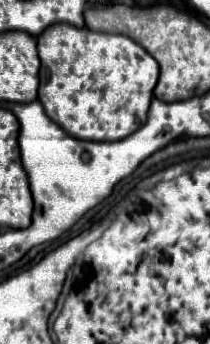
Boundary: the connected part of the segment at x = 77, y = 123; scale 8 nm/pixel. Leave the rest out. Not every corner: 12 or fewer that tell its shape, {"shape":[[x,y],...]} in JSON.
{"shape":[[66,23],[36,41],[38,99],[70,137],[146,123],[158,63]]}

